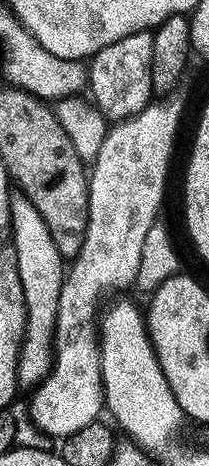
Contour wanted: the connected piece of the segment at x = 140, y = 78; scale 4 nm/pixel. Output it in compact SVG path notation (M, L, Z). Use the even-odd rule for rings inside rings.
M150 32L125 35L125 39L117 39L117 43L109 43L101 47L86 66L86 88L91 89L90 100L95 108L100 109L108 122L118 123L139 113L152 100L151 56L153 55L153 39Z

